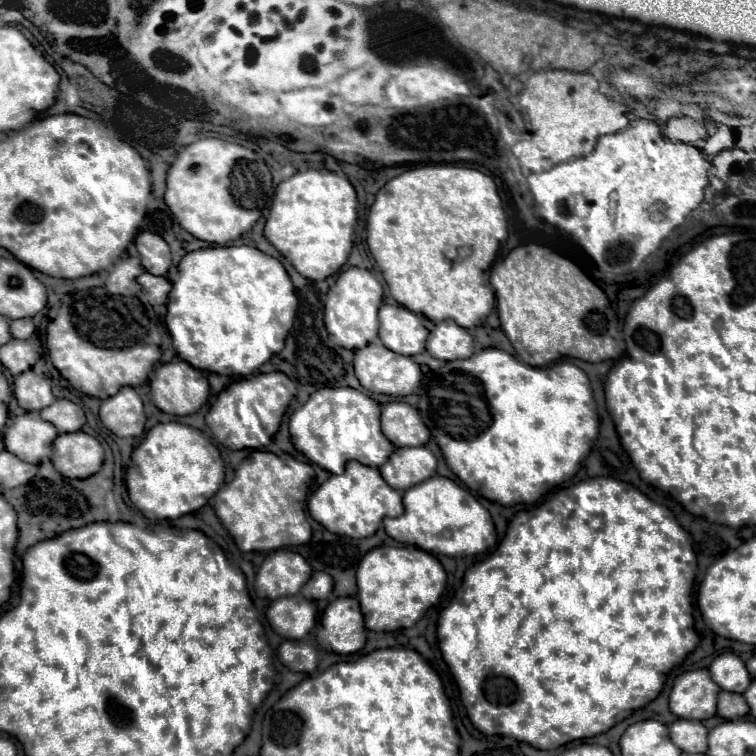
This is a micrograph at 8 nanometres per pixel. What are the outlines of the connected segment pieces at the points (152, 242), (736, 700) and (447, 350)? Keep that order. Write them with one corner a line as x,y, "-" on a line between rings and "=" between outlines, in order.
140,232
136,236
136,248
140,254
140,262
146,268
146,272
154,276
164,276
172,264
170,248
168,244
152,232
=
720,692
718,696
718,714
726,720
738,720
744,718
750,712
746,700
742,694
736,692
=
444,320
438,322
436,328
430,332
426,350
440,360
458,360
472,356
474,342
468,330
458,326
454,320

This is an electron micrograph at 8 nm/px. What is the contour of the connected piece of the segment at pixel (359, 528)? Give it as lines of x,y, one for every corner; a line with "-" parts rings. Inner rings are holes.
348,462
344,474
330,476
310,496
308,512
316,522
320,522
326,530
334,534
348,538
368,538
380,528
386,516
400,516
404,512
404,506
400,492
384,482
378,468
364,466
360,462

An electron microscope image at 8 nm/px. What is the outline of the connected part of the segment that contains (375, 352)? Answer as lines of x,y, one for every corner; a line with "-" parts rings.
372,342
362,350
354,352
354,372
364,390
376,392
376,394
388,394
388,396
408,396
412,394
422,378
420,366
410,358
396,354
388,350
382,342

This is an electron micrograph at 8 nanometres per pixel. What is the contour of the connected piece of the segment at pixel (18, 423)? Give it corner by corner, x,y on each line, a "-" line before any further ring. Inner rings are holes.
26,412
12,418
12,422
4,428
4,446
8,452
20,456
20,460
40,464
44,458
52,456
56,436
58,432
52,424
40,420
34,412

